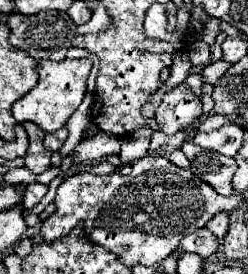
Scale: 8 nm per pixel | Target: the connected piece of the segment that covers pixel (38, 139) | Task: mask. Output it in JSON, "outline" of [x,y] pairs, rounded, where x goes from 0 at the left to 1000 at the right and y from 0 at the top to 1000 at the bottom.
{"outline":[[[97,445],[89,460],[121,504],[121,533],[97,569],[105,613],[137,635],[169,635],[185,613],[202,613],[202,569],[210,569],[210,555],[185,547],[177,533],[177,482],[129,445]]]}

